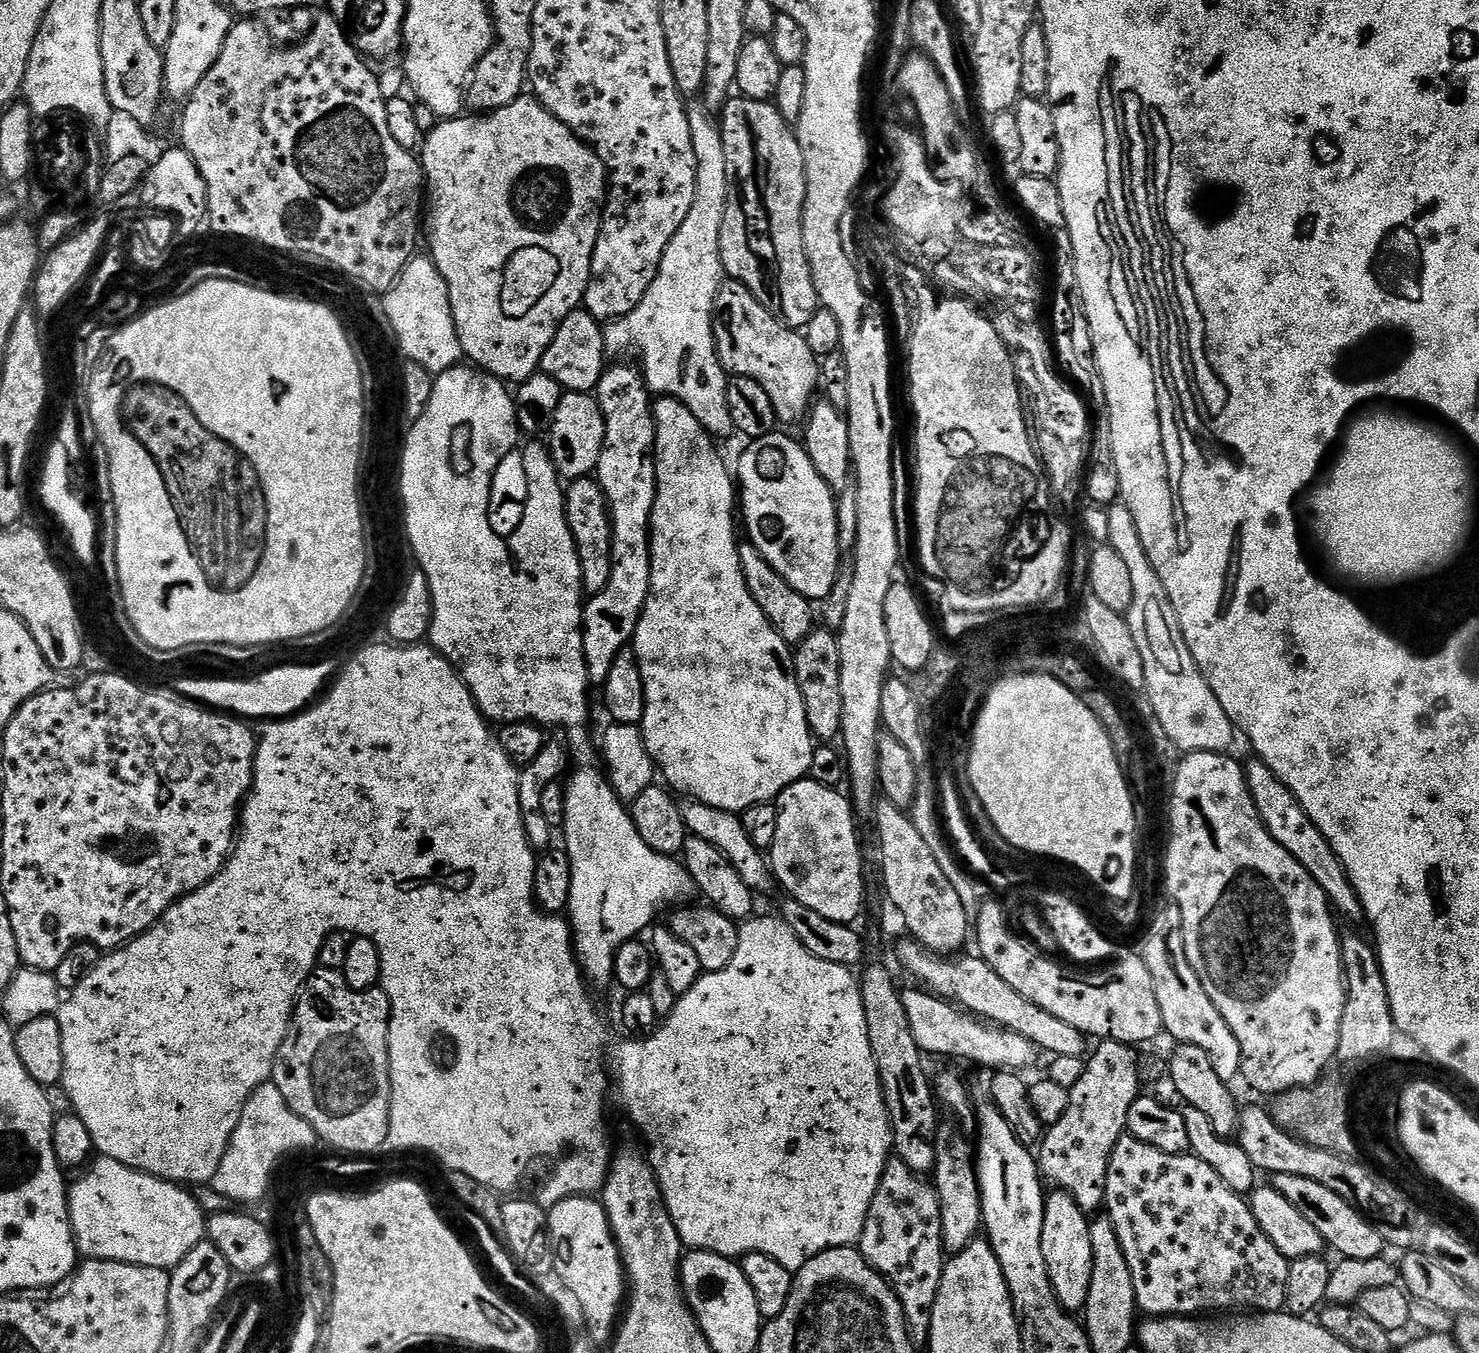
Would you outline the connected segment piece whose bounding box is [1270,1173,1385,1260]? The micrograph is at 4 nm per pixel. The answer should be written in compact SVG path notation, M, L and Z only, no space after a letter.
M1276 1174L1271 1177L1271 1187L1278 1189L1282 1198L1290 1202L1313 1224L1314 1230L1322 1234L1325 1245L1329 1249L1337 1248L1341 1257L1353 1260L1354 1258L1374 1258L1385 1250L1384 1236L1369 1222L1353 1205L1342 1199L1338 1193L1328 1190L1326 1186L1311 1181L1310 1178L1296 1177L1294 1174Z

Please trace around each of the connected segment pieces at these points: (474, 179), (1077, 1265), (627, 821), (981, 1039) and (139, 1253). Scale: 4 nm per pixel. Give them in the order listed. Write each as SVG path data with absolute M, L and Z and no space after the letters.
M528 94L521 95L520 99L510 106L502 106L497 112L441 119L436 127L425 135L418 159L424 169L430 200L432 196L432 241L429 242L427 251L448 287L450 310L454 314L458 342L465 357L481 372L489 372L509 385L518 386L538 371L542 354L546 354L546 346L550 346L560 323L581 307L584 292L588 289L592 255L604 215L604 202L608 198L609 183L605 166L584 141L579 140L564 123L554 118L554 114L547 112Z
M1059 1190L1049 1191L1044 1202L1042 1258L1046 1258L1046 1274L1050 1274L1050 1282L1058 1302L1068 1313L1079 1313L1090 1294L1090 1274L1094 1274L1094 1250L1090 1247L1090 1216L1076 1205L1070 1194Z
M580 768L567 777L564 789L566 814L562 825L562 844L572 863L570 902L566 916L572 926L576 958L580 961L580 967L589 985L592 986L613 983L612 971L616 951L626 941L635 940L641 934L647 933L657 923L656 915L659 912L667 913L685 902L695 901L692 899L697 899L698 896L694 878L690 878L679 859L658 854L658 850L650 850L650 846L642 842L642 834L638 834L638 826L634 826L632 813L626 807L625 801L612 789L607 775L597 768Z
M912 986L909 992L901 991L900 997L902 1006L906 1006L906 1018L910 1018L910 1030L914 1030L914 1042L918 1042L921 1053L929 1057L957 1056L960 1060L969 1060L991 1070L1024 1070L1020 1068L1030 1067L1038 1057L1036 1045L1022 1038L1022 1034L1014 1034L1008 1028L989 1026L983 1019L927 990Z
M103 1158L93 1159L84 1174L68 1193L72 1233L81 1257L171 1270L205 1239L206 1214L187 1187Z

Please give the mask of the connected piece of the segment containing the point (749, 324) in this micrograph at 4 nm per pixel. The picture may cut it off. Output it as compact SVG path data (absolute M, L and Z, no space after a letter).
M729 279L721 283L712 311L712 329L720 364L729 374L754 378L770 394L777 421L781 425L796 424L807 417L820 383L818 357L810 350L803 335L776 319L748 292L744 284Z

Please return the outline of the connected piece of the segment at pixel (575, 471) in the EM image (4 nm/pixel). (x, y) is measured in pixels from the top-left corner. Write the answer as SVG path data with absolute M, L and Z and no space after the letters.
M565 391L564 397L558 402L558 410L550 418L550 424L552 433L546 439L546 444L556 464L556 471L569 481L591 477L598 466L606 438L606 422L595 395Z

